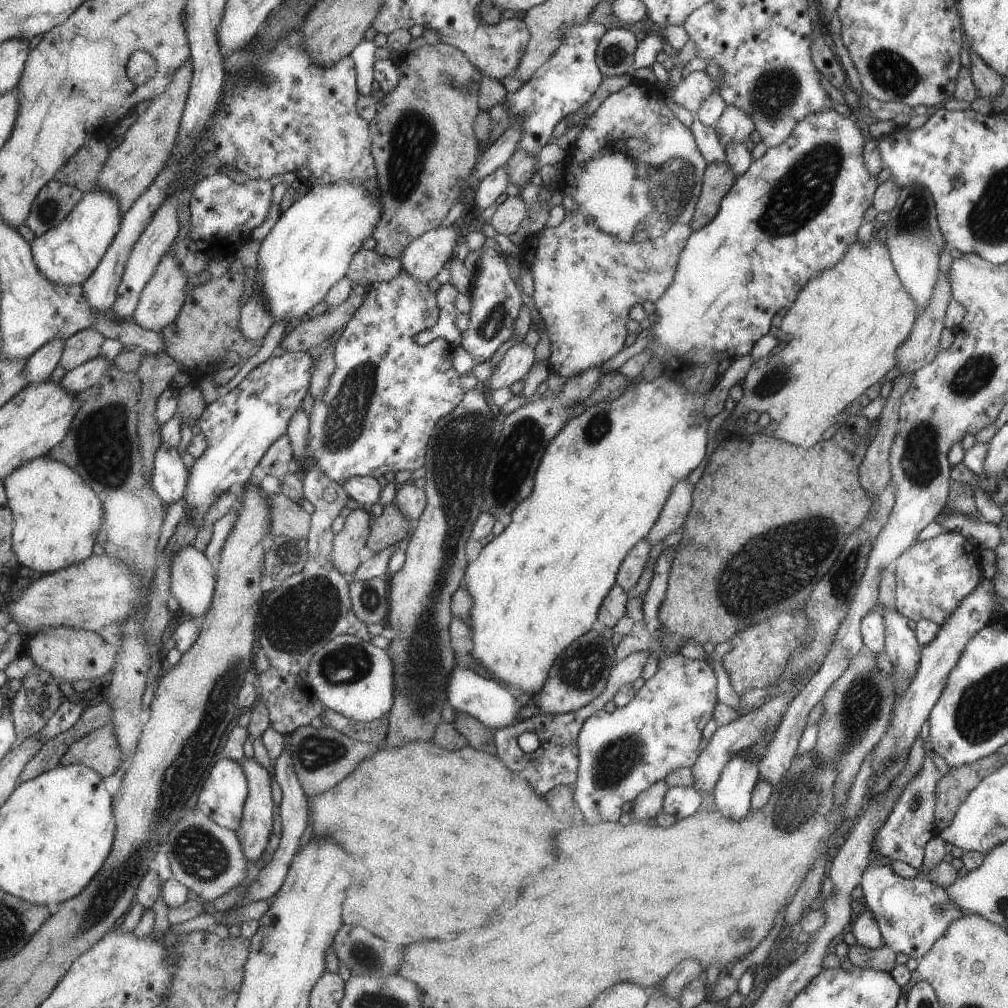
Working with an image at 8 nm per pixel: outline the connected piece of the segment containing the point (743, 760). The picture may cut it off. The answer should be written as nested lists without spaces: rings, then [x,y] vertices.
[[[747,748],[739,749],[724,765],[713,788],[713,802],[725,818],[737,822],[750,811],[750,794],[758,780],[758,762],[748,755]]]

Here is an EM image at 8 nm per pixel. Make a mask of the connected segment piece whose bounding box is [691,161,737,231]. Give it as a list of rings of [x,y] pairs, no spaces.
[[[711,161],[705,169],[703,188],[699,200],[695,204],[695,212],[691,220],[692,230],[708,225],[716,216],[720,201],[732,188],[735,178],[732,167],[726,161]]]

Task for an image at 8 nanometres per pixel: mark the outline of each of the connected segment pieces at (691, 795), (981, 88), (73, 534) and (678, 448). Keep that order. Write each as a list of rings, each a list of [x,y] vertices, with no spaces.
[[[671,787],[664,794],[663,812],[676,820],[692,815],[703,807],[699,792],[691,787]]]
[[[969,50],[970,77],[976,88],[976,96],[993,100],[1000,95],[1002,89],[1002,76],[981,60],[977,54]]]
[[[47,454],[26,462],[3,480],[16,519],[14,549],[21,566],[46,575],[92,556],[106,514],[100,495],[79,472]]]
[[[666,375],[657,376],[647,382],[631,383],[616,399],[599,401],[597,404],[586,407],[579,416],[572,417],[559,430],[559,433],[548,442],[544,456],[536,472],[532,484],[532,492],[528,494],[513,509],[511,520],[502,532],[481,548],[477,558],[465,567],[468,595],[472,600],[469,613],[469,628],[472,639],[471,655],[479,664],[482,664],[495,678],[508,685],[519,686],[525,694],[532,696],[539,692],[548,678],[548,672],[553,661],[562,651],[568,648],[576,638],[591,630],[596,622],[596,616],[603,604],[608,590],[616,584],[616,574],[629,550],[641,539],[645,538],[649,529],[655,524],[659,511],[676,482],[687,478],[687,475],[701,464],[707,452],[707,424],[704,416],[705,396],[688,389],[687,384],[680,378],[670,380]]]

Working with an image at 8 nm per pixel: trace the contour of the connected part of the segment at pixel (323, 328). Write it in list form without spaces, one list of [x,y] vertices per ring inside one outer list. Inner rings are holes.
[[[366,285],[351,287],[347,298],[316,317],[309,317],[283,332],[279,345],[284,351],[307,351],[318,348],[327,337],[343,329],[356,308],[362,303]]]

